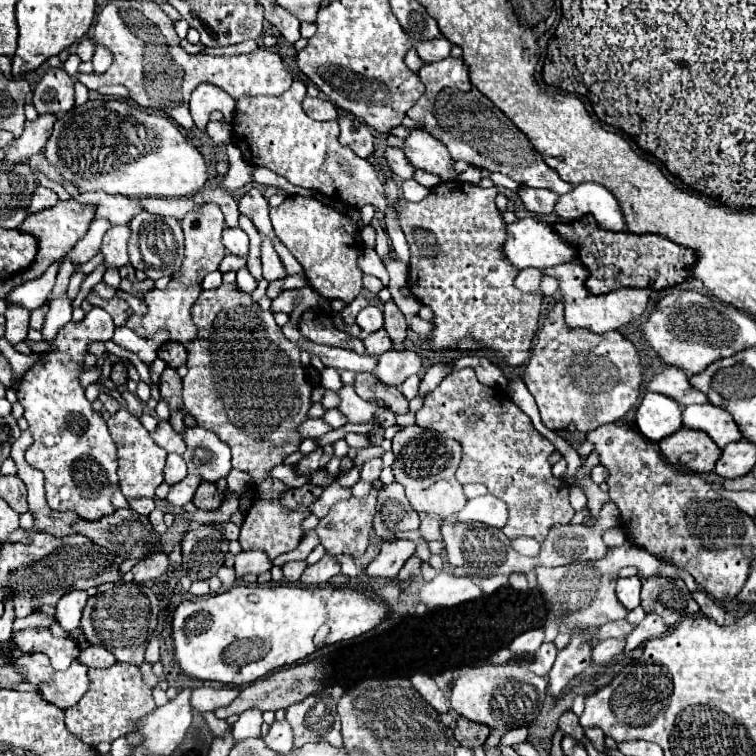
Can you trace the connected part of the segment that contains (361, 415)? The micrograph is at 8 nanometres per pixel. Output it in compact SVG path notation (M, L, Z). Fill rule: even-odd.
M343 386L339 390L339 396L341 396L341 406L339 410L349 418L349 422L353 424L361 424L361 422L367 422L371 420L377 410L381 408L377 402L367 402L363 398L357 396L355 388L353 386Z

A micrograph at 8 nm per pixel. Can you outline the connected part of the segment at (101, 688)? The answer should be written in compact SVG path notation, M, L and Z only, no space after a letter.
M117 662L109 668L91 668L89 680L91 686L81 702L65 710L65 724L69 732L89 746L97 746L99 742L113 742L119 736L137 730L137 722L157 708L151 696L151 688L145 686L141 670L133 664Z

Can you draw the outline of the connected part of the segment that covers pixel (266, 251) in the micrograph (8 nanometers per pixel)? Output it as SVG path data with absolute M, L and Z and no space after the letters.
M263 238L261 260L263 260L263 278L265 280L273 282L273 280L279 280L279 278L285 278L287 276L283 262L279 260L277 252L273 250L273 246L269 246L269 240L267 238Z

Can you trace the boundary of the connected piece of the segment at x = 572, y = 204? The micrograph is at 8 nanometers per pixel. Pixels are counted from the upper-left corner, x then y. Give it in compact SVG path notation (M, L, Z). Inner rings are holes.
M593 182L577 184L573 188L573 192L559 198L555 212L565 222L581 220L583 216L591 214L591 216L595 216L597 224L603 226L605 230L613 230L613 232L625 232L627 230L619 202L601 184L593 184Z

